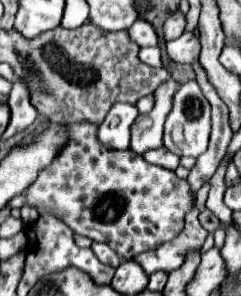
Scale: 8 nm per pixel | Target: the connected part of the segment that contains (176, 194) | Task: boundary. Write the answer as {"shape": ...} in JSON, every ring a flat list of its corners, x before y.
{"shape":[[74,122,74,124,66,124,66,134,68,134,68,140,66,144,62,146,58,158,54,158,54,162,50,166,46,166,44,170,38,172,38,178,26,188,24,196,26,196,26,204,36,208,40,214,54,214,56,218,60,218,62,222,66,222,66,226,70,226,74,230,74,234,80,234,80,236,88,236,90,240,94,242,104,242,108,244,122,260,132,260,134,254,142,254,146,250,152,250,154,246,160,246,164,242,168,242,170,238,176,238,178,232,182,230,184,226,184,214,192,208,192,194,190,194,190,186,186,180,180,180,172,170,166,170,166,168,160,168,160,166,154,166,154,164,148,164,140,154,134,154,134,150,110,150,106,146,102,146,102,142,98,142,98,124,92,124,92,122]]}

